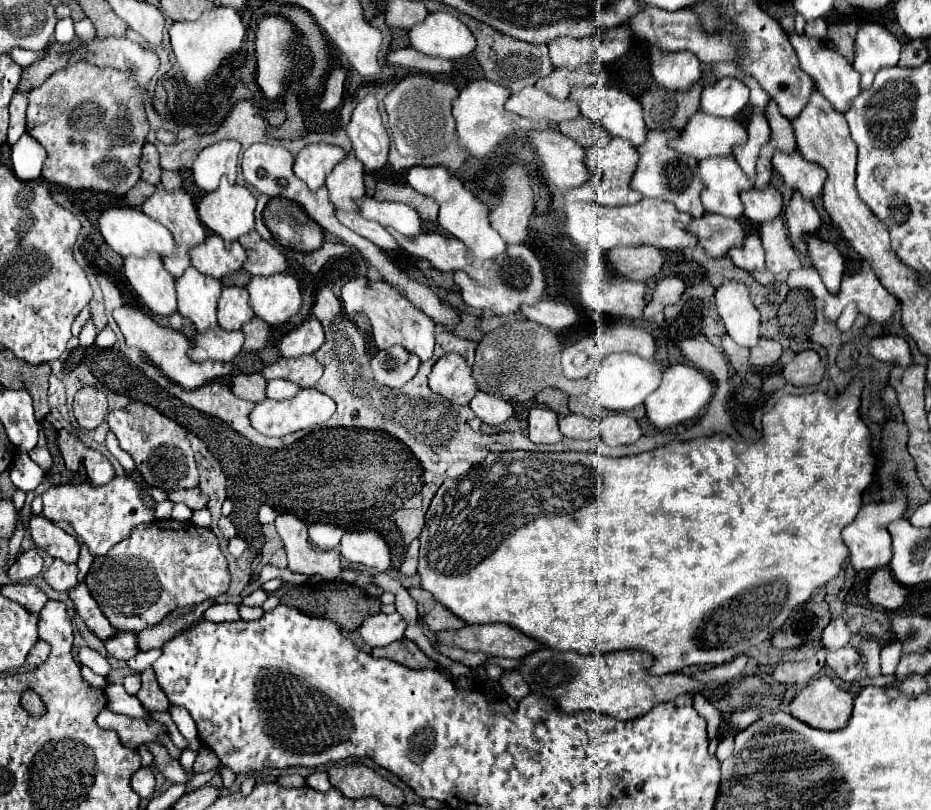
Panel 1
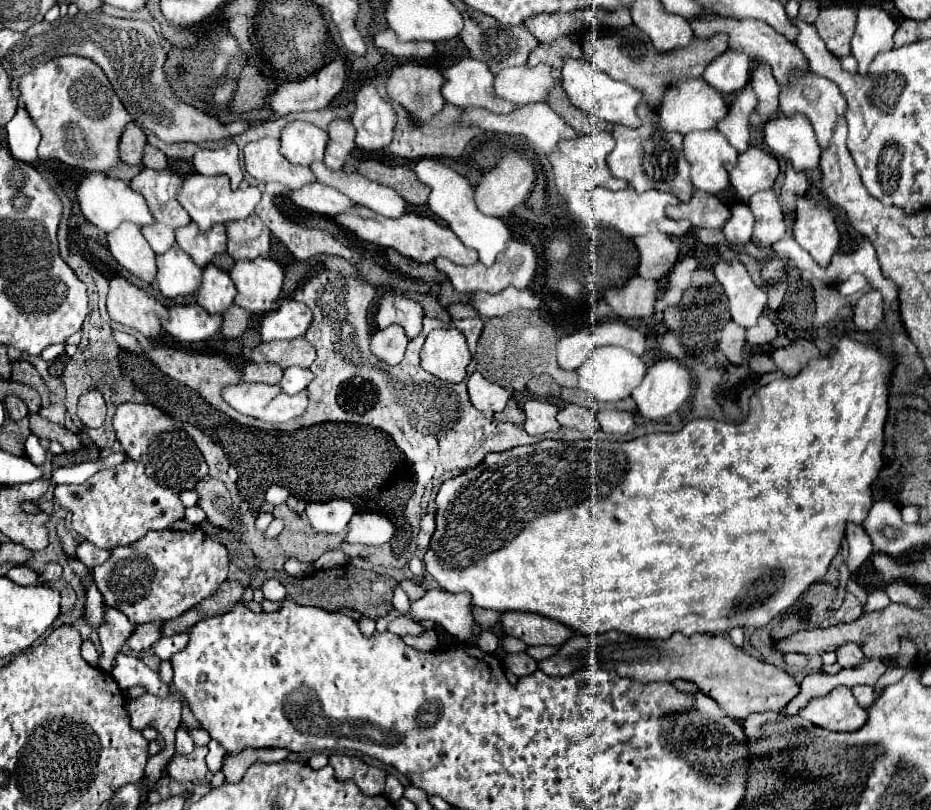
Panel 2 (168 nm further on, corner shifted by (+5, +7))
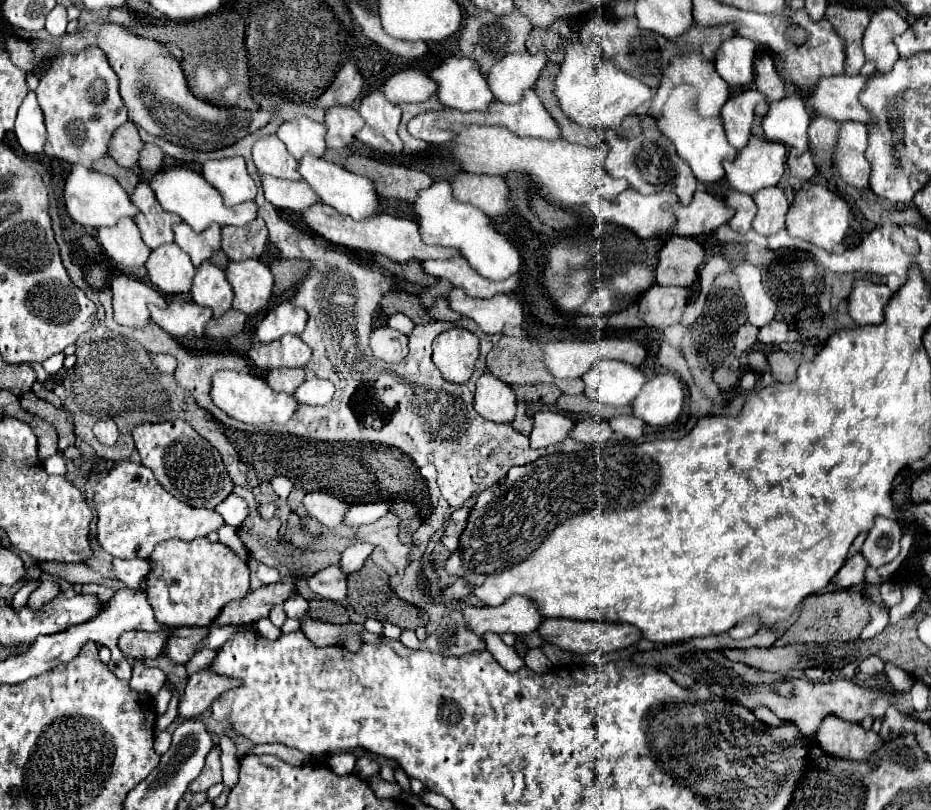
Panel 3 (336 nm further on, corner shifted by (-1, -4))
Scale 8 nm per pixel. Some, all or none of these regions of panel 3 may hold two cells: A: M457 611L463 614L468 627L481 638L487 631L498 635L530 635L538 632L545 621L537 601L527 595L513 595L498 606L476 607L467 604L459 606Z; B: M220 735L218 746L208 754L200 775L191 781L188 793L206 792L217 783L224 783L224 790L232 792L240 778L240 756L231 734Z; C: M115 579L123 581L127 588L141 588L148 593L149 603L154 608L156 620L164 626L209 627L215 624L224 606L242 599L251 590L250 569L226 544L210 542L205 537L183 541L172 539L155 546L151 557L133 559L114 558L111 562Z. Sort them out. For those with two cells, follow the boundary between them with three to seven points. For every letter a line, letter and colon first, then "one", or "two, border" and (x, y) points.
A: one
B: two, border (219, 745), (220, 764), (223, 782)
C: two, border (149, 558), (151, 571), (146, 577), (144, 588)

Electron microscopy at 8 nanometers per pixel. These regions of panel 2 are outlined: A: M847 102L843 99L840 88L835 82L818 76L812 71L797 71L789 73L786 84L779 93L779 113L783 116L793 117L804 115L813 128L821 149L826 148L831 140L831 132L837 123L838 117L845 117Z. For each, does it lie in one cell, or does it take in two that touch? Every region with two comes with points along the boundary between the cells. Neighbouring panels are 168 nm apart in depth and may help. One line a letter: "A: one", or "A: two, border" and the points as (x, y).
A: one

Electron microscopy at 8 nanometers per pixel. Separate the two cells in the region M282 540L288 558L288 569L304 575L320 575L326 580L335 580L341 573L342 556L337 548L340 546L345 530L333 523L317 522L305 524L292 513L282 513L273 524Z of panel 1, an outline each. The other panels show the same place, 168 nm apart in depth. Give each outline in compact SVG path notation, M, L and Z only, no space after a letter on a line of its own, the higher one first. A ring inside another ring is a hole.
M282 513L273 524L288 558L288 569L304 575L320 575L335 580L341 573L342 556L338 550L322 550L309 541L308 524L292 513Z
M317 522L308 526L309 541L322 550L336 550L340 546L345 530L333 523Z

